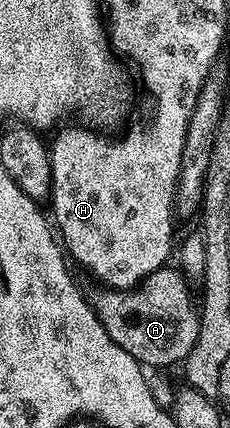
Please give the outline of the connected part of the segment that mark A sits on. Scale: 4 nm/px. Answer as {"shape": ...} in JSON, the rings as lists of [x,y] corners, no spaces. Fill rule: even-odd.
{"shape":[[[167,264],[152,272],[133,290],[99,289],[92,305],[104,332],[141,362],[143,367],[174,366],[185,363],[198,339],[199,307],[190,295],[190,283],[181,269]]]}

